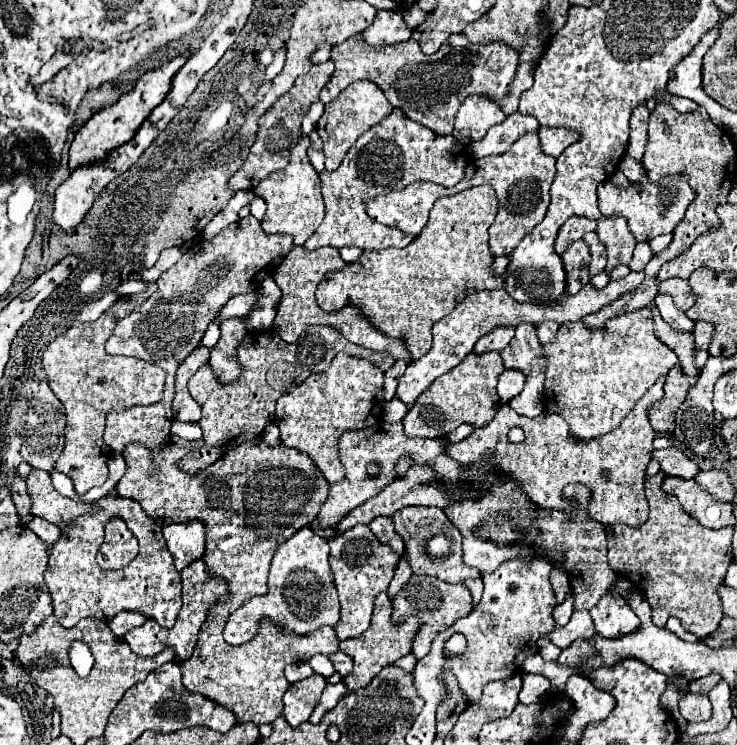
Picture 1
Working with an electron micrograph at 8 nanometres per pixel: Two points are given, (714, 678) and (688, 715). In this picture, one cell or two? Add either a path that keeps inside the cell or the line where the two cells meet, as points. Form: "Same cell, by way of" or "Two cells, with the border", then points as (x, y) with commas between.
Two cells, with the border (689, 691), (693, 693), (708, 695)

